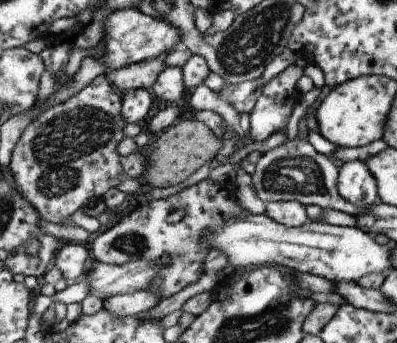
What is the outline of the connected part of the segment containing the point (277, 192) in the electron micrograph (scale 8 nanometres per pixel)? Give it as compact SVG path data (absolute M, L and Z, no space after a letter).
M293 138L283 142L281 145L261 154L260 159L257 161L255 166L255 172L250 177L251 185L255 189L255 193L261 201L265 204L267 202L278 202L278 201L287 201L295 200L299 203L306 205L317 205L321 209L335 209L337 211L343 211L347 215L354 216L363 210L368 210L368 207L365 209L356 208L351 205L348 201L345 201L336 190L336 177L338 174L338 169L333 165L332 160L329 159L324 154L318 153L312 146L307 142L307 140L302 140L299 138Z

